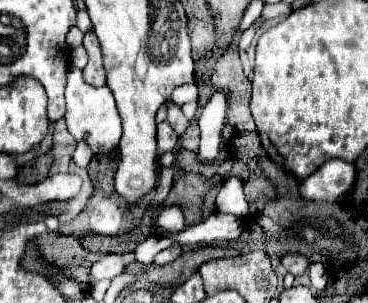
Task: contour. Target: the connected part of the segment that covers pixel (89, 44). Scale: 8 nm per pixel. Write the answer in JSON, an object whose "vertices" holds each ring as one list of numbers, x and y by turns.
{"vertices":[[94,30,84,34,84,48,88,52,88,64,84,68,86,84,92,84,94,88,104,86,106,74,104,74,104,66,102,66,102,50,100,50,100,42,96,40]]}

